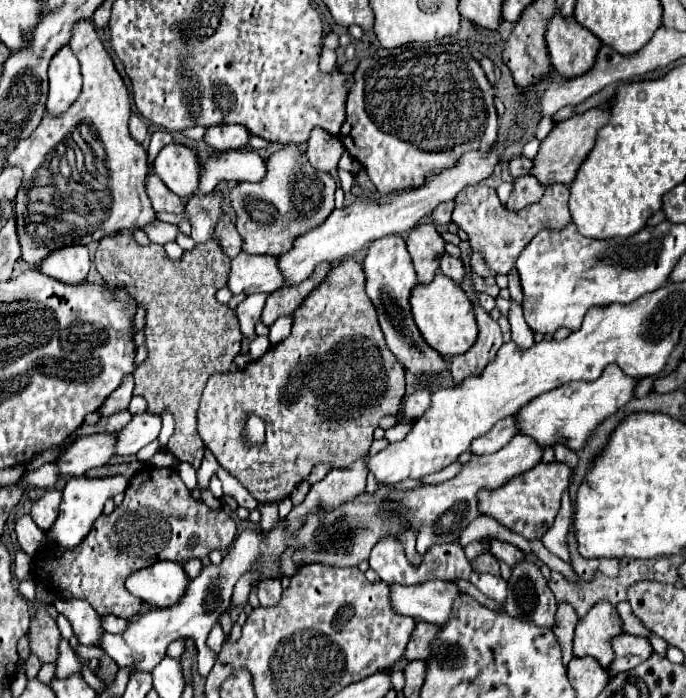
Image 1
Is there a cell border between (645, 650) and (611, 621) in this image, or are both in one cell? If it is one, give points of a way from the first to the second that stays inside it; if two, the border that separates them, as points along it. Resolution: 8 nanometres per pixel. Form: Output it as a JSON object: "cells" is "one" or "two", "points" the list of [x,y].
{"cells":"two","points":[[608,669],[610,663],[613,663],[614,660],[614,650],[612,647],[612,641],[616,637],[622,636],[626,633]]}

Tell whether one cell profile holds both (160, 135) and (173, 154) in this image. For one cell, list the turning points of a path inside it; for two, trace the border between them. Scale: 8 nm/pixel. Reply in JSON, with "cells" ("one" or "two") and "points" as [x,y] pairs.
{"cells":"two","points":[[153,161],[155,161],[155,158],[157,157],[157,154],[161,151],[161,148],[164,148],[166,145],[172,144],[174,142]]}

